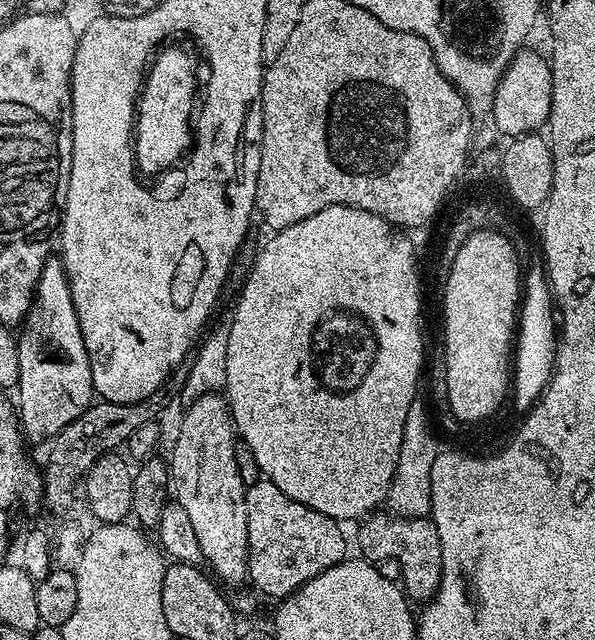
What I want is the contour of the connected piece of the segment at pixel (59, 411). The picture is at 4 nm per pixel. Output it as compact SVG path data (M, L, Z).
M50 258L44 264L36 283L36 295L20 330L16 341L20 367L18 419L25 441L29 445L40 444L43 440L51 441L94 403L84 335L78 326L74 298L59 259Z

